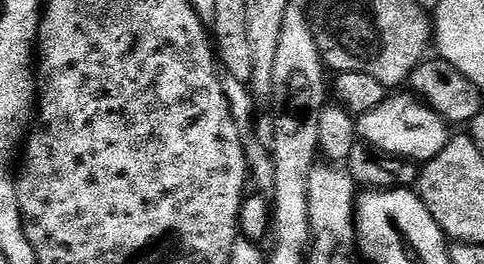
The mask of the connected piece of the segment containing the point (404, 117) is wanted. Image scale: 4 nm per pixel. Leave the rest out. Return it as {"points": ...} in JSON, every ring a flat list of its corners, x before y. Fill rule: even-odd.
{"points":[[395,92,392,96,384,97,381,104,377,104,377,108,373,108,373,112,365,112,358,115,355,124,355,133,360,143,366,144,372,151,380,150,381,155,390,156,395,160,406,160,411,164,422,164,433,160,441,152,441,148,445,148,449,137,448,123,443,121,443,117,437,112,433,112,433,108,429,108,426,102,412,96,410,93]]}

